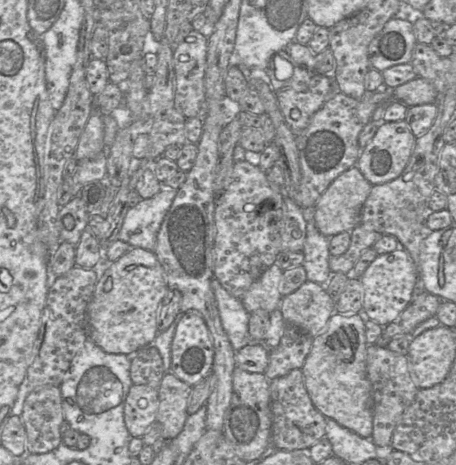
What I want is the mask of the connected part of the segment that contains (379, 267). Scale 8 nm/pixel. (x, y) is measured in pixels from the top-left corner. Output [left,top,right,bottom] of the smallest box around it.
[360,249,417,327]

